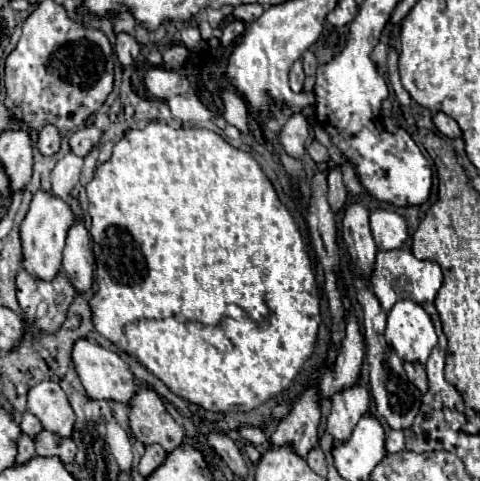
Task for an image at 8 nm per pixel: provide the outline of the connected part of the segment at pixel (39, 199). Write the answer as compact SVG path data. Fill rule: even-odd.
M37 192L31 200L29 212L21 222L21 264L37 280L53 280L61 270L61 254L69 226L73 224L73 212L67 202L51 196L49 192Z

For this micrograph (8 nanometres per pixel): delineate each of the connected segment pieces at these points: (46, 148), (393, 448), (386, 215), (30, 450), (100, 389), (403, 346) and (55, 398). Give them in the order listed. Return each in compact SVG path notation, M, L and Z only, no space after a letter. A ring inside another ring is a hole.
M47 124L41 132L39 132L39 138L37 138L37 150L43 154L43 156L53 156L59 152L59 144L61 144L61 134L55 126Z
M389 430L387 432L387 452L393 454L393 452L401 452L405 450L405 442L403 442L403 432L401 430Z
M389 210L371 212L371 232L379 250L401 248L407 240L405 220Z
M21 434L19 438L19 454L17 454L17 464L21 462L27 462L29 458L35 456L35 442L27 436L27 434Z
M81 338L73 344L73 364L75 364L79 380L85 388L85 392L89 394L89 398L113 400L113 402L125 402L125 404L131 402L137 386L135 386L135 380L133 380L129 366L125 364L125 360L121 360L119 354L109 352L103 346Z
M399 300L387 314L385 338L405 362L425 364L437 346L429 314L413 300Z
M41 382L29 390L27 410L33 412L45 430L51 430L59 436L71 436L75 414L69 406L67 394L57 382Z

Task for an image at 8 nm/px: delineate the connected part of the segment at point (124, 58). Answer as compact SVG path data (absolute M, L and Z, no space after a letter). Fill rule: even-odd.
M117 34L117 44L115 44L115 54L119 58L121 68L129 66L135 62L135 58L139 56L139 44L133 36L129 34Z

